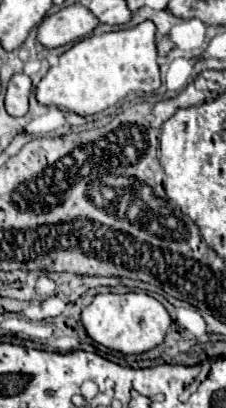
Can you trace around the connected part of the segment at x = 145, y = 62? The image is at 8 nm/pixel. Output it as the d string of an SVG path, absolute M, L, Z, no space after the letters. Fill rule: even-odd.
M142 21L136 27L90 35L74 43L56 67L50 67L36 87L42 105L58 105L78 115L92 115L116 105L132 91L154 93L160 87L160 67L156 51L156 25Z

